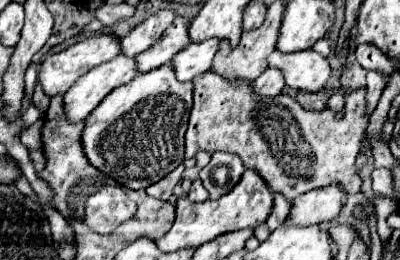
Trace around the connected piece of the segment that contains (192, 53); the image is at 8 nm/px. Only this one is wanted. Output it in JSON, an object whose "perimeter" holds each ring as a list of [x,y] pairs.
{"perimeter":[[[208,39],[204,43],[190,43],[182,51],[178,51],[170,61],[176,71],[176,79],[186,83],[192,81],[196,75],[206,73],[218,51],[218,45],[218,39]]]}

